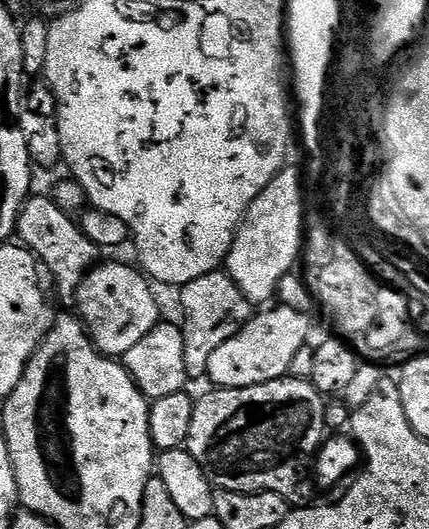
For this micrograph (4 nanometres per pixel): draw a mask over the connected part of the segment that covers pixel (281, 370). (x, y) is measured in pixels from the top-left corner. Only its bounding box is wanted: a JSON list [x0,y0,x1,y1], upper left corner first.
[206,306,312,388]

